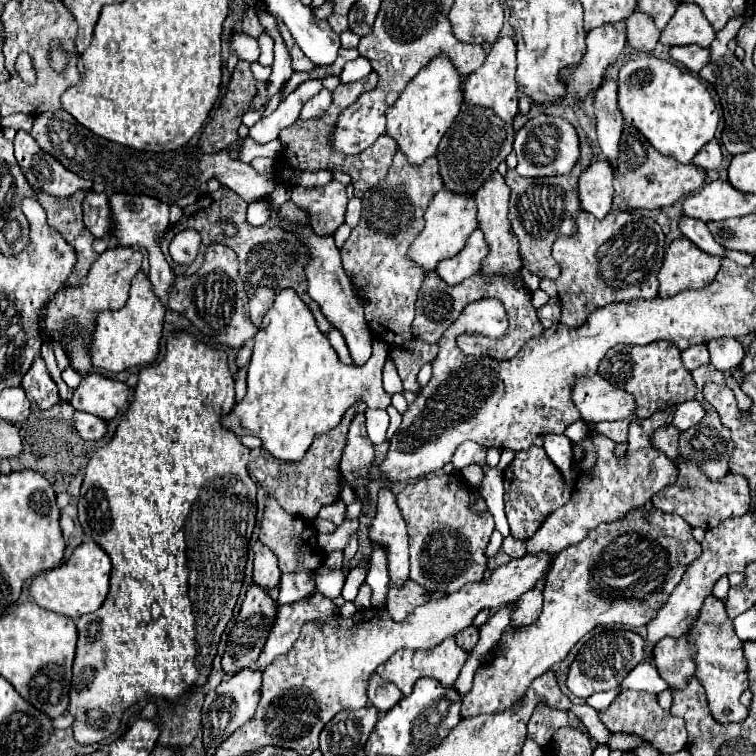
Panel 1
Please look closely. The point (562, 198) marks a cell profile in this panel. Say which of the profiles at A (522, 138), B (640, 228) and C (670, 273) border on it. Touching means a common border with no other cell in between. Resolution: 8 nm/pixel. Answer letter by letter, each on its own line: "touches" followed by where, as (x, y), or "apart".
A: touches (552, 175)
B: touches (554, 241)
C: apart

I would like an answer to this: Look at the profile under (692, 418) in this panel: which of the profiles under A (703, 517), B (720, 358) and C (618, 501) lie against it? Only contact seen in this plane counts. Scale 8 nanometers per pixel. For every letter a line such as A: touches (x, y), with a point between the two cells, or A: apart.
A: touches (676, 427)
B: apart
C: touches (672, 415)

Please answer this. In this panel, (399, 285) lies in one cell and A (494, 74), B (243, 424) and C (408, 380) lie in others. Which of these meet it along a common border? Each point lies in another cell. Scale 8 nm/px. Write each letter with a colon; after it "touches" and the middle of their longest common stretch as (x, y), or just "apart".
A: touches (439, 172)
B: touches (382, 340)
C: touches (402, 344)

